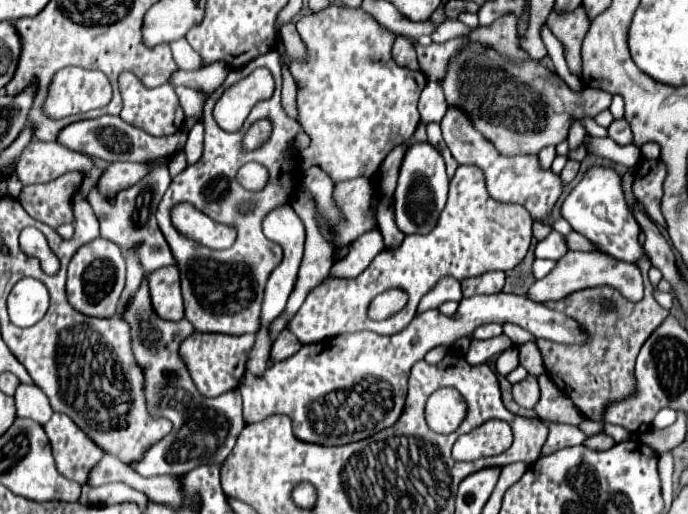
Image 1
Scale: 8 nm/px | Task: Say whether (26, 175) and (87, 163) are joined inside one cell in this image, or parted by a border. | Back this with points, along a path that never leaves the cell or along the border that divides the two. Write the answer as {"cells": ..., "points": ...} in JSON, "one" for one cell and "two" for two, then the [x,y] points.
{"cells":"one","points":[[40,164]]}

